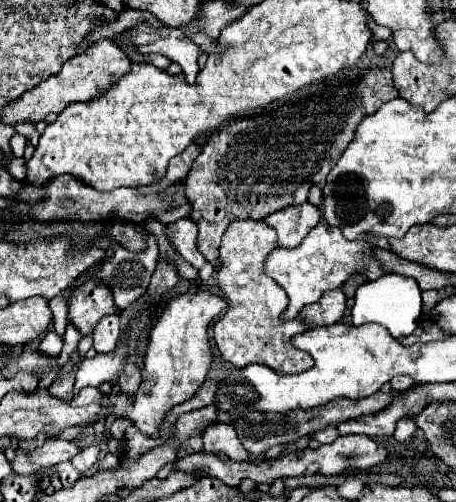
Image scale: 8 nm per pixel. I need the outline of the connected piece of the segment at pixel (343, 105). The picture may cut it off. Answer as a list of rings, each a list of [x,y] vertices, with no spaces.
[[[390,68],[364,70],[354,84],[320,84],[314,88],[316,90],[308,94],[286,100],[286,104],[278,104],[266,112],[260,112],[258,116],[250,116],[250,120],[234,120],[234,124],[226,124],[226,128],[220,128],[208,138],[200,156],[194,160],[184,182],[186,198],[192,204],[190,220],[198,224],[198,250],[216,270],[220,268],[220,238],[232,220],[262,220],[282,208],[306,202],[312,186],[324,188],[328,172],[338,162],[338,156],[342,156],[342,152],[346,150],[346,144],[354,140],[354,132],[362,118],[370,116],[370,112],[376,112],[386,100],[398,96]]]

